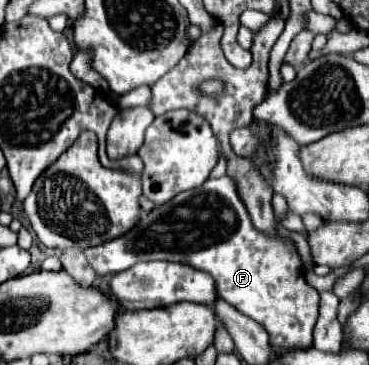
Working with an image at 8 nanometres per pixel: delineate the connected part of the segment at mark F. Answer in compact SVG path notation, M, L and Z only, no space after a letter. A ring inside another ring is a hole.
M209 177L207 183L203 183L197 189L183 191L175 199L155 205L149 213L145 213L133 229L129 229L125 235L111 239L107 243L101 243L97 247L89 247L83 251L91 263L91 267L97 271L97 275L109 275L125 271L127 267L133 267L141 261L175 261L185 263L195 269L203 269L213 275L217 281L219 297L225 299L229 305L233 305L239 313L251 317L253 321L261 323L271 339L271 345L275 349L279 347L311 347L313 343L313 325L317 321L317 309L319 309L319 293L305 281L305 275L301 271L301 259L295 251L295 245L291 239L271 239L259 233L251 217L239 199L237 185L231 177Z

